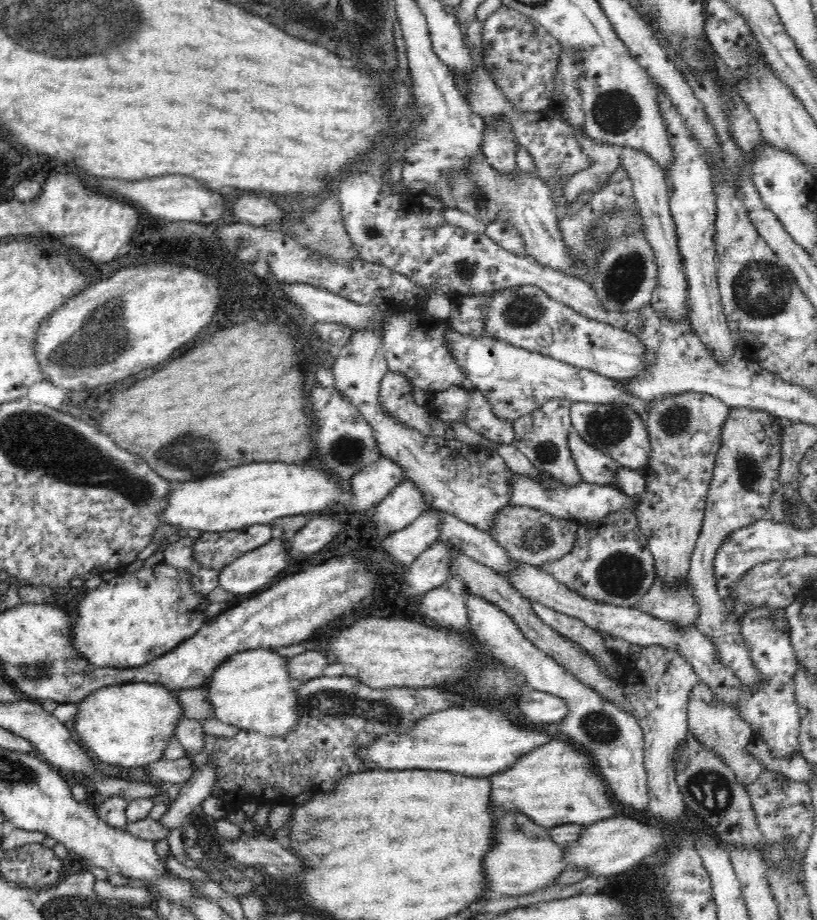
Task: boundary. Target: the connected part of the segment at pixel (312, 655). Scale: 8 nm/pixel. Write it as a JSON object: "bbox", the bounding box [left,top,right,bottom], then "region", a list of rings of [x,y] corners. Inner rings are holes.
{"bbox":[287,650,331,686],"region":[[[310,650],[288,658],[287,671],[290,679],[300,686],[308,680],[323,676],[322,670],[330,664],[331,660],[326,652]]]}

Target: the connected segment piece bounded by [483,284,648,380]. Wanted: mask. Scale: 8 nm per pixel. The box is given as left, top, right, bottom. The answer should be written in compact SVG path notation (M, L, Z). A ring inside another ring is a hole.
M512 286L492 291L485 308L484 337L507 342L516 348L551 356L554 360L584 367L611 379L631 379L645 371L645 348L628 330L590 319L546 294L542 288Z

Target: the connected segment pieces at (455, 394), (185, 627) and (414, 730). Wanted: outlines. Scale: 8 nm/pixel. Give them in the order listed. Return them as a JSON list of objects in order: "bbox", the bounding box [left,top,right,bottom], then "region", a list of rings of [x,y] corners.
[{"bbox":[432,386,470,428],"region":[[[452,386],[448,390],[432,394],[434,417],[444,420],[449,428],[454,428],[454,421],[463,422],[470,397],[466,387],[462,386]]]},{"bbox":[70,562,210,667],"region":[[[164,562],[153,567],[141,567],[132,573],[117,574],[113,579],[102,581],[98,587],[88,590],[76,606],[78,616],[70,632],[70,641],[78,655],[98,667],[140,667],[194,637],[210,620],[205,615],[208,604],[206,596],[193,591],[190,575],[185,570],[178,570]]]},{"bbox":[358,706,553,777],"region":[[[498,706],[449,708],[422,717],[409,731],[378,735],[367,744],[368,746],[362,746],[358,750],[358,757],[362,763],[372,763],[378,769],[387,771],[422,769],[451,772],[470,777],[487,777],[513,767],[514,762],[518,762],[522,756],[526,756],[534,748],[542,748],[544,744],[553,739],[552,737],[552,734],[548,734],[546,731],[534,731],[530,727],[524,729],[524,727],[512,723]]]}]

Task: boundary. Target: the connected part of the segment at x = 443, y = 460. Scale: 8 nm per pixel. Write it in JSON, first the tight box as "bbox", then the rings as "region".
{"bbox":[333,325,511,532],"region":[[[368,325],[361,329],[352,329],[351,337],[342,348],[337,348],[338,354],[333,363],[335,387],[341,391],[350,403],[358,407],[360,414],[366,418],[367,424],[374,430],[374,438],[378,449],[388,458],[397,460],[402,467],[406,479],[413,480],[422,491],[425,502],[436,509],[449,512],[468,524],[476,526],[482,531],[490,532],[493,527],[493,518],[501,508],[510,504],[511,470],[496,451],[491,449],[475,448],[475,445],[464,443],[458,439],[446,440],[435,436],[424,436],[422,433],[400,424],[379,403],[381,380],[389,371],[385,359],[385,348],[382,344],[382,331],[376,325]]]}

